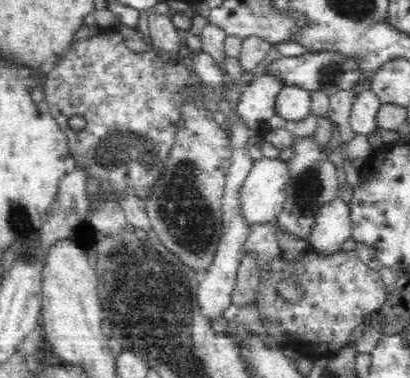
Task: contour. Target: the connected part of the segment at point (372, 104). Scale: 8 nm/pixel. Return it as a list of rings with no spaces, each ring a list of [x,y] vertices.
[[[371,86],[359,87],[349,112],[349,124],[359,135],[369,136],[376,130],[374,116],[381,106],[379,95]]]

